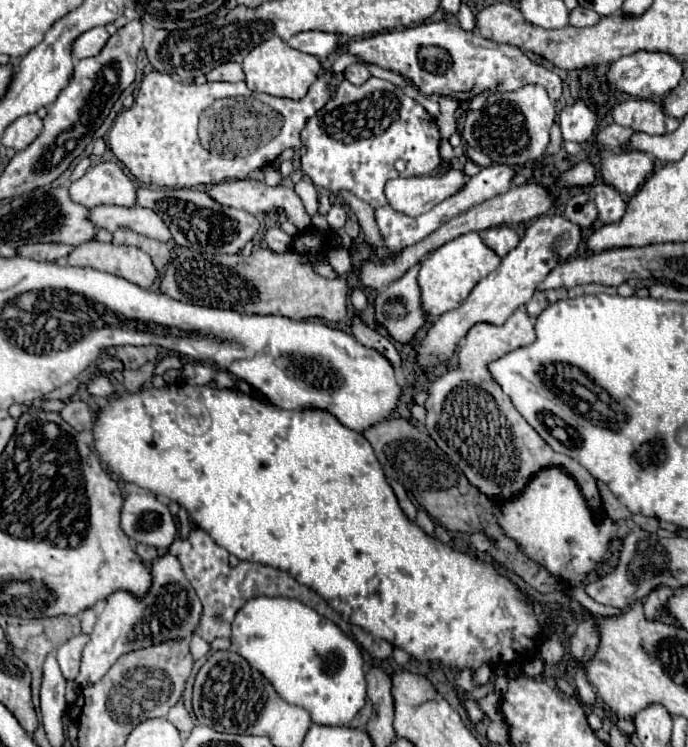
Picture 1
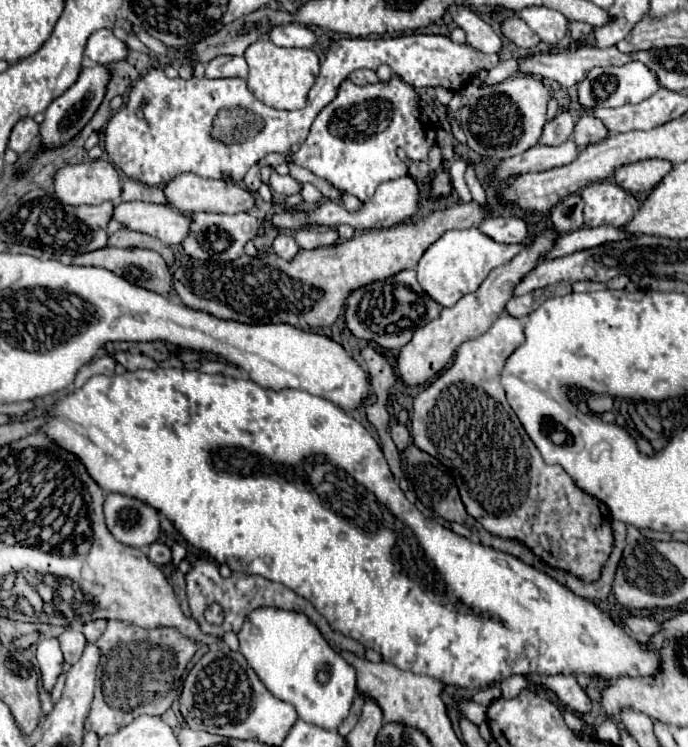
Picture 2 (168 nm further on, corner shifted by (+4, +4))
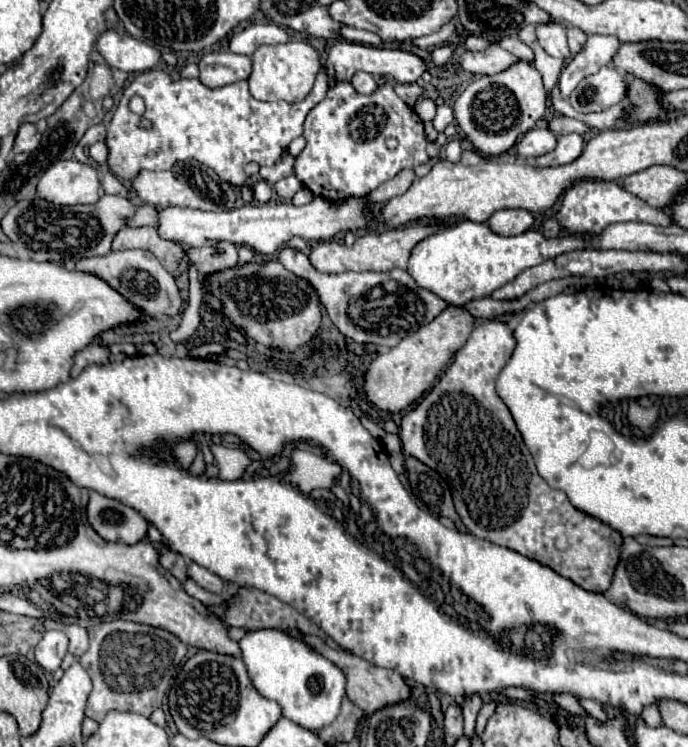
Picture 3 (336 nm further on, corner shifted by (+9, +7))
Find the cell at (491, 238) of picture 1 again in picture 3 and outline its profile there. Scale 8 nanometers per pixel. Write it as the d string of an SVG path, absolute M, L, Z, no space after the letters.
M500 210L486 220L490 230L500 236L522 234L532 226L532 222L534 222L534 216L528 210Z

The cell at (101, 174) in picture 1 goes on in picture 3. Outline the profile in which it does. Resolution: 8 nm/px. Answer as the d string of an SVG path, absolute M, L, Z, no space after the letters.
M78 160L54 162L38 182L38 194L58 206L94 204L100 192L100 170Z

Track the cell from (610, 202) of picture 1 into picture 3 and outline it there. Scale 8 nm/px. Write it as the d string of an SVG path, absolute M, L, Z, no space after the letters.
M582 180L582 182L576 182L574 186L570 186L566 190L564 202L562 202L560 210L556 212L556 216L558 216L558 222L562 224L564 232L570 232L570 234L596 234L608 224L630 222L630 220L650 222L650 224L658 224L658 226L668 226L672 222L668 212L648 206L644 200L626 192L616 182L604 182L604 180Z

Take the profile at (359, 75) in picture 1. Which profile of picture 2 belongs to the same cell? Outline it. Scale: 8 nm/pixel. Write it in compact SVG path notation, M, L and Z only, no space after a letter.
M359 69L359 71L353 71L349 75L349 79L355 83L355 85L371 85L371 83L377 83L379 77L375 75L375 71L369 71L369 69Z

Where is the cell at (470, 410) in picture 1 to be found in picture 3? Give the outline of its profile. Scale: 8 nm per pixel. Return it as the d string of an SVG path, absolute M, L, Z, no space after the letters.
M506 322L478 324L436 386L404 414L402 448L444 476L452 488L456 512L470 534L536 560L588 592L604 592L620 558L622 536L574 508L562 490L552 488L536 472L508 406L494 390L498 372L514 346L516 340Z

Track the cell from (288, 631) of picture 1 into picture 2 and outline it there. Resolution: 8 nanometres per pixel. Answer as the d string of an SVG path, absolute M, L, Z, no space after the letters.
M269 607L255 609L239 631L239 643L247 663L255 669L271 695L291 703L305 723L337 731L357 691L355 669L335 653L305 615Z

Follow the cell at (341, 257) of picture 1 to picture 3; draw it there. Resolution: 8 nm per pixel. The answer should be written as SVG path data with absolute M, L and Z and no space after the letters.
M286 176L286 178L282 178L282 180L278 180L278 182L274 184L276 194L278 194L280 198L284 198L284 200L290 200L300 188L302 188L302 184L300 184L300 180L298 180L296 176Z

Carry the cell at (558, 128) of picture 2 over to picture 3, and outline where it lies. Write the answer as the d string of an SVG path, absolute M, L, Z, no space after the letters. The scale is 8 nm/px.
M536 126L530 132L524 134L524 138L518 142L518 154L522 158L536 158L556 148L556 134L548 126Z

